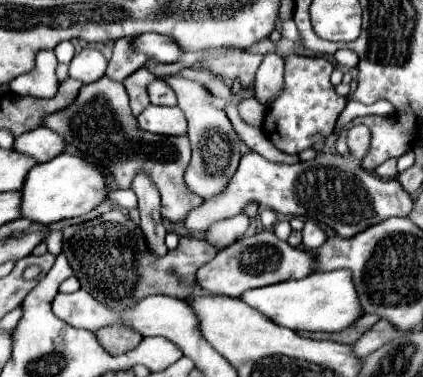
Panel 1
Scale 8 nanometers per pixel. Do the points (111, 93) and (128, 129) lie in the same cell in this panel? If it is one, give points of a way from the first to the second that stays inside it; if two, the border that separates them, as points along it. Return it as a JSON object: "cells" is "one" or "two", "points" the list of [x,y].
{"cells":"one","points":[[121,111]]}

